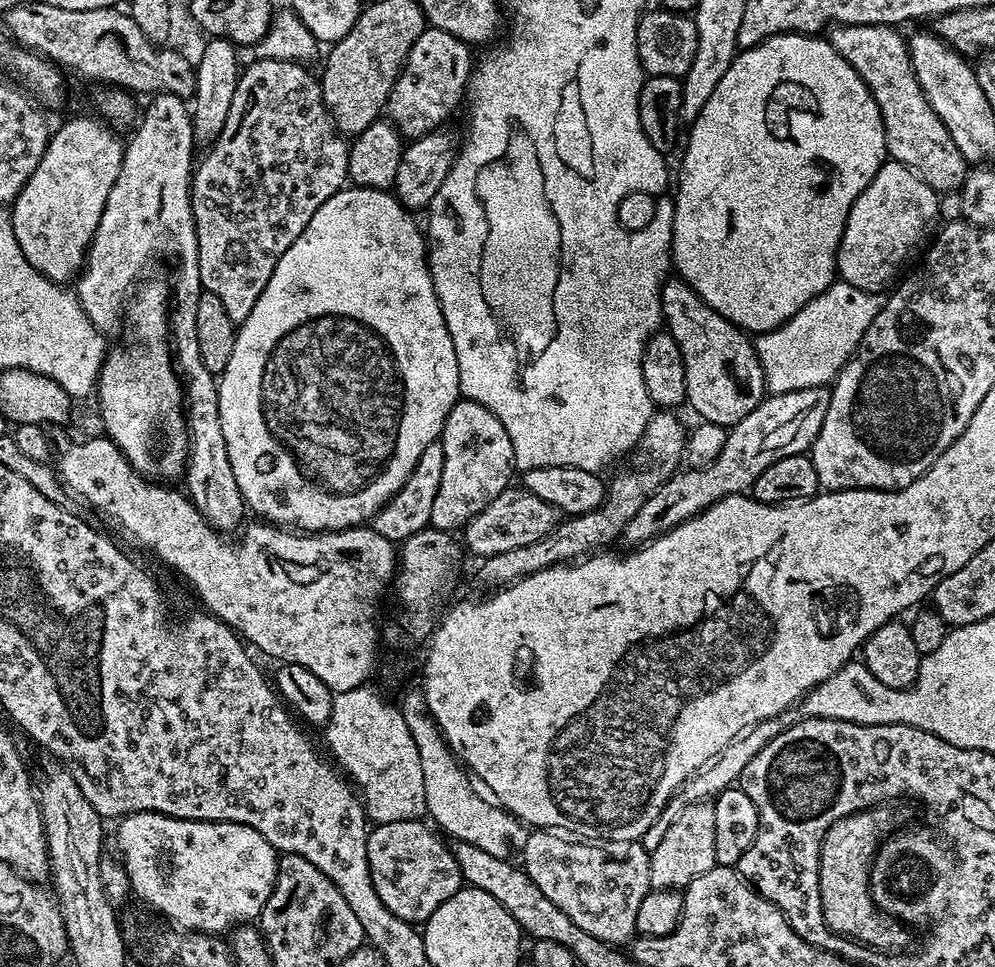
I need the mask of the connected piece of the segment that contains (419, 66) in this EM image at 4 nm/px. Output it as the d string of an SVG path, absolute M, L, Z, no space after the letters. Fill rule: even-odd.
M425 27L418 42L414 42L386 101L387 119L395 124L401 137L419 138L437 131L443 125L440 123L459 106L460 95L464 87L466 92L474 72L472 56L468 52L471 52L469 45L454 34L441 28Z

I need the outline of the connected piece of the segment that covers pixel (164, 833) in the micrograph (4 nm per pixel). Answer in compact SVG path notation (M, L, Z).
M134 812L117 823L120 825L116 828L116 844L120 847L121 854L124 855L122 868L132 868L132 874L127 878L135 881L140 896L147 897L147 900L156 907L163 908L166 918L172 924L175 924L177 920L184 920L184 925L212 924L212 916L216 916L216 912L212 912L212 908L216 908L216 904L224 904L224 916L228 916L228 908L232 908L232 904L240 904L240 908L261 908L272 893L272 885L276 883L278 871L277 849L273 848L272 843L262 834L258 834L258 830L252 829L249 824L241 824L238 828L212 828L214 823L214 821L208 820L183 820L178 817L163 816L161 812Z

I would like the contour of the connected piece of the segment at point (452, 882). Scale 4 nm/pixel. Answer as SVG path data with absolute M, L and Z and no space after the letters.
M417 818L390 821L389 824L379 823L368 834L368 869L374 890L378 890L378 898L382 898L382 902L399 920L409 922L428 920L430 914L434 914L434 910L438 910L438 906L446 902L446 898L453 896L462 887L455 851L451 847L447 848L423 822L423 819Z

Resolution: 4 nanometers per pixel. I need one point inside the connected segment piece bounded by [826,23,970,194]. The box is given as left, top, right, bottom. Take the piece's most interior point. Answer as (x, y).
(916, 137)

